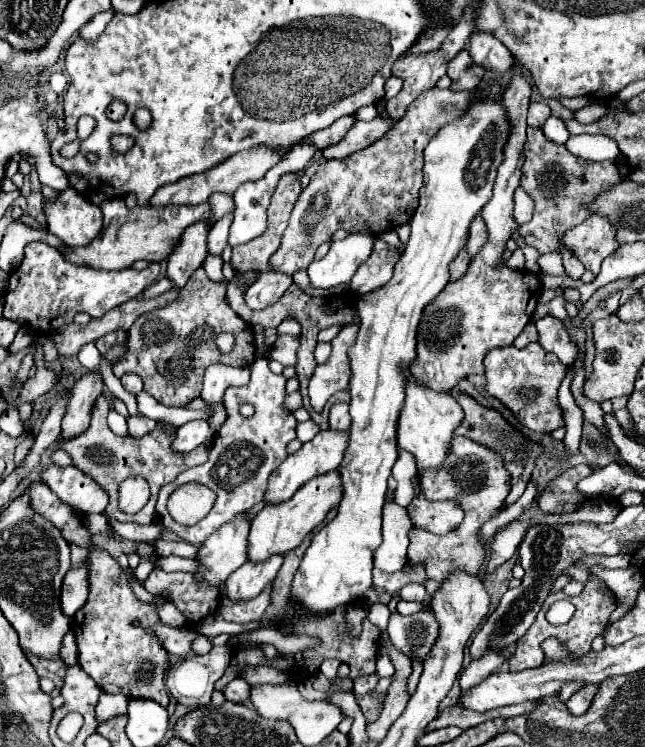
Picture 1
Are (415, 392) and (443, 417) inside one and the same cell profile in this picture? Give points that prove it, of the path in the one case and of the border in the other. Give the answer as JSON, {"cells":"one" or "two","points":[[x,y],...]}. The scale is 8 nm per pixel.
{"cells":"one","points":[[440,417]]}

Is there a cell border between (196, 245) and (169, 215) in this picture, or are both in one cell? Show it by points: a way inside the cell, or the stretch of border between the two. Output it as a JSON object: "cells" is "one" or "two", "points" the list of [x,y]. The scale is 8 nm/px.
{"cells":"two","points":[[167,260],[180,245],[184,230],[188,226],[196,222],[205,222],[209,229]]}

